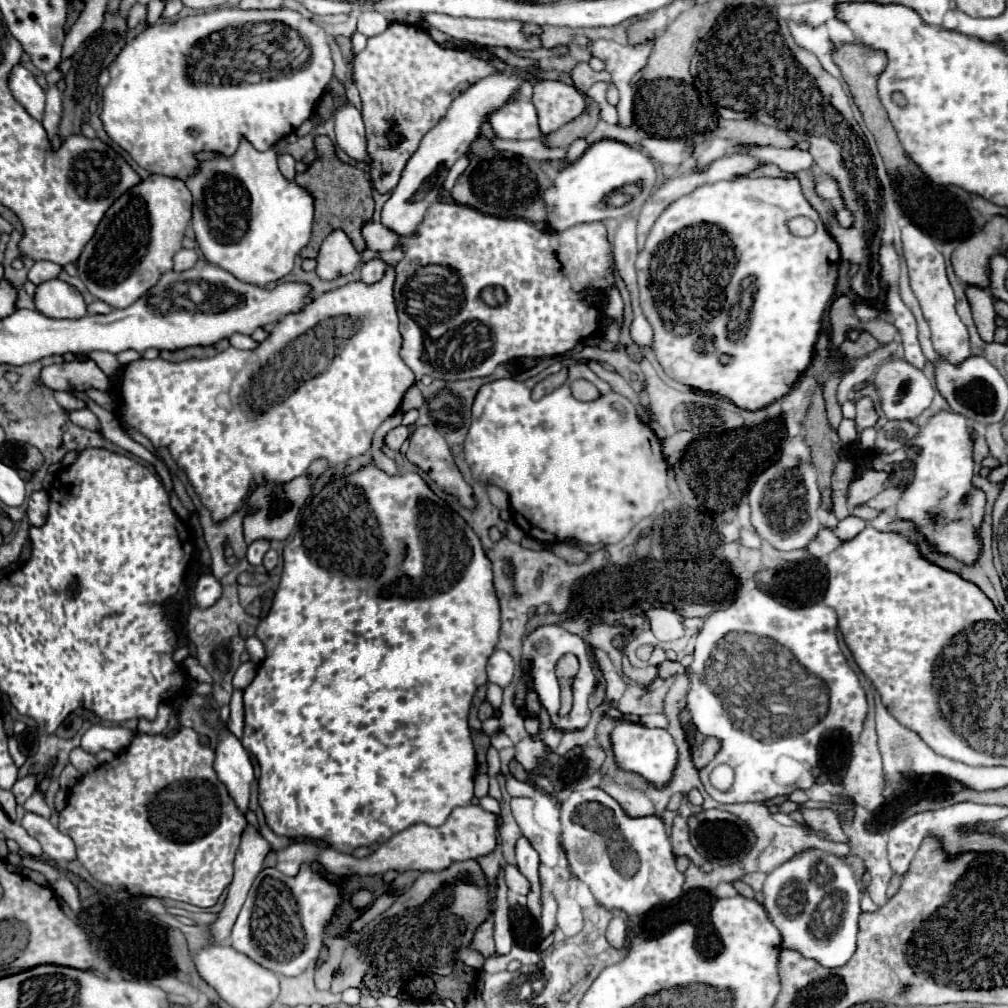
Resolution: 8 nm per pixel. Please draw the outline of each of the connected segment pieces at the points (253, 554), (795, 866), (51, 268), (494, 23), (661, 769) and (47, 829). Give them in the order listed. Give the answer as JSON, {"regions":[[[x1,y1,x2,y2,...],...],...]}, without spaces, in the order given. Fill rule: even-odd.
{"regions":[[[255,540,255,542,249,546,249,550,247,550,247,560,249,560,251,564,255,564,255,566,261,564,265,552,269,550,269,546,271,546,269,540]],[[809,850,795,856,767,874,763,884,765,910,783,938,783,948,797,950,825,968,839,968,855,952,859,930,861,890,853,868,821,850]],[[41,260,41,262,35,262,33,268,29,270,29,280,33,284,39,284,39,282,45,282,45,280,51,280,51,278,57,278,61,274,61,266,59,264,53,264,53,262,47,262,47,260]],[[421,14,429,26,467,42,477,42,483,46,505,46,505,48,539,48,541,40,537,36,525,36,515,20,481,20,467,16,447,16,447,14]],[[623,722,615,726,611,730,611,750,615,754,615,764,619,764,619,770,639,774,655,788,663,788,667,782,671,782,673,772,677,768,677,758,679,758,675,740,667,730,647,728,639,722]],[[25,812,25,816,21,818,21,826,27,830,29,836,33,836,41,848,43,848,43,854,47,860,53,860,53,862,71,862,75,860,75,844,73,840,59,832,49,820,45,820,43,816,39,814,33,814,33,812]]]}

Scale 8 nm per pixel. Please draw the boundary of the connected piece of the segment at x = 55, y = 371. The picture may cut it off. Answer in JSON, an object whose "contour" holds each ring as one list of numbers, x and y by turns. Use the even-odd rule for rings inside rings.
{"contour":[[93,360,45,366,37,382,51,390,65,390,65,392,71,386,77,390,87,390,87,388,107,390,109,386,109,378]]}

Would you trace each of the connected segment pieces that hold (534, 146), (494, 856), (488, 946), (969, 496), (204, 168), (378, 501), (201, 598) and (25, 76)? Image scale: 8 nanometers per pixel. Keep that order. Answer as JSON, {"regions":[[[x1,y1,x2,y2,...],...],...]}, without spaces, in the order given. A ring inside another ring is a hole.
{"regions":[[[541,138,525,140,525,142,511,142,511,140,489,140,489,146,495,150,509,150,521,156,529,156,535,160,561,160,565,156,563,148,547,148]],[[497,838,497,848,489,854,489,856,481,856,481,860,477,860,491,884,491,890,495,890,495,876,501,868,501,862,503,862,503,856,501,856,501,840]],[[489,918,485,924,479,926,473,938,473,948,477,948,481,954,491,958,495,954,495,944,493,944,493,918]],[[939,410,905,448,907,460,913,464,913,480,895,504,895,518,911,520,933,550,949,554,965,566,973,566,983,556,979,530,985,516,985,492,973,484,975,460,969,420,961,414]],[[241,138,241,144,233,156,215,154,215,158,201,162,185,184,193,194,193,230,205,258,211,264,231,272,243,282,257,286,267,286,293,270,295,256,311,238,315,206,307,188,301,188,295,180,285,180,285,176,281,176,275,150,259,152,253,148,253,144,249,144,249,140]],[[365,464,361,466,357,472,349,474,349,476,341,476,341,478,335,478,331,480,329,484,323,486,323,490,311,498,309,506,305,508,305,512,301,514,301,528,297,530,297,534,293,536,293,540,285,546,285,552,283,552,283,562,285,562,285,568,283,568,283,576,281,576,281,582,279,582,279,588,275,592,275,598,273,598,273,606,271,606,271,612,261,620,261,624,257,626,257,632,255,636,263,642,265,646,265,652,267,652,267,658,261,662,259,670,257,670,257,676,255,680,245,688,245,732,243,732,243,746,247,752,251,752,259,766,261,766,261,778,259,778,259,806,263,808,263,814,265,814,265,820,267,820,267,826,279,834,279,836,287,836,287,838,311,838,311,840,317,840,317,842,323,842,327,844,329,848,337,850,337,852,353,852,355,848,359,846,371,846,373,842,385,842,389,840,393,834,413,826,413,824,429,824,429,826,441,826,449,812,455,808,455,806,469,806,471,804,471,798,473,798,473,776,475,776,475,768,477,768,477,762,475,762,475,750,473,750,473,742,471,742,471,732,469,732,469,724,467,724,467,714,469,714,469,706,471,706,471,700,473,700,473,694,477,692,479,686,483,686,487,682,487,672,485,672,485,664,487,664,487,658,493,654,495,650,495,644,497,644,497,638,499,638,499,600,497,600,497,594,495,594,495,588,493,588,493,568,491,568,491,560,485,556,485,550,481,546,481,540,479,536,473,532,473,528,455,512,447,506,445,500,441,500,431,488,429,484,415,472,407,472,407,474,395,474,395,476,389,476,385,474,381,468,377,468,375,464]],[[203,574,195,586,195,602,199,608,213,606,221,596,221,584,211,574]],[[21,64,13,66,13,72,9,74,9,90,15,96,15,100,37,120,43,118,45,110,45,92,35,82,35,76,23,68]]]}

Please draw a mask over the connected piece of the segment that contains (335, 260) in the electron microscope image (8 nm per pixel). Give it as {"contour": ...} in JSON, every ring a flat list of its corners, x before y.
{"contour":[[333,230,321,244,321,250,317,254,317,276,323,280,333,280,337,276,349,274,355,270,359,262,366,262,379,258,387,265,396,265,404,256,403,248,395,248,390,251,371,251,359,254,351,240,341,230]]}

